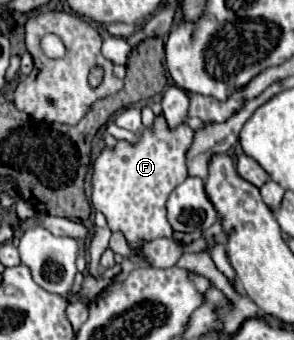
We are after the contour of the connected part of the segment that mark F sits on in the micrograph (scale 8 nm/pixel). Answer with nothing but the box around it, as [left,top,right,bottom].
[92,114,194,246]

